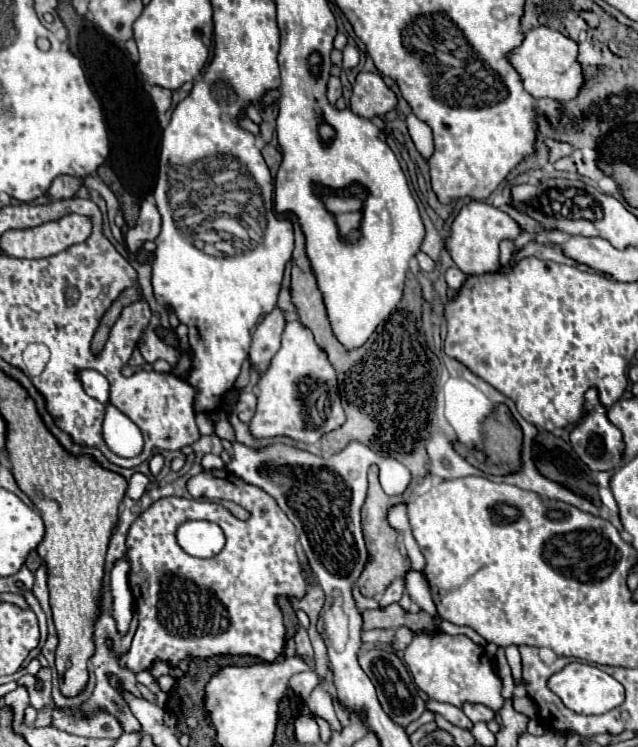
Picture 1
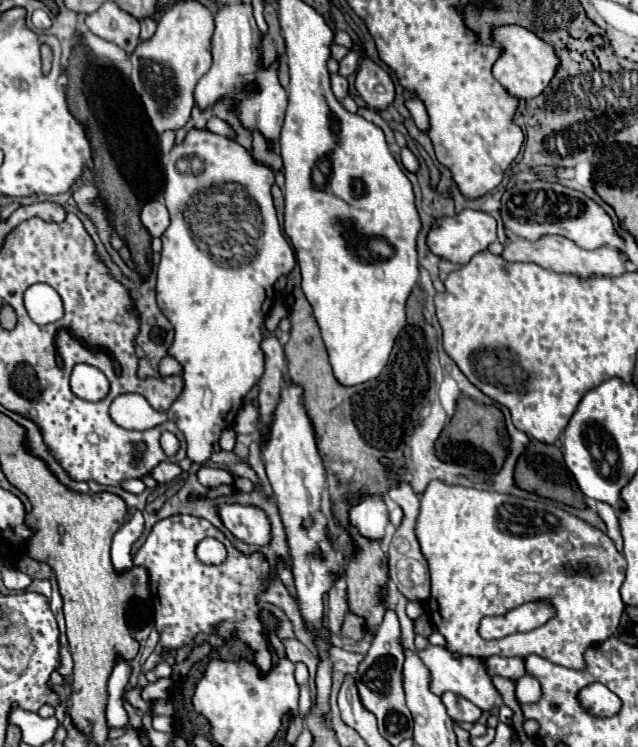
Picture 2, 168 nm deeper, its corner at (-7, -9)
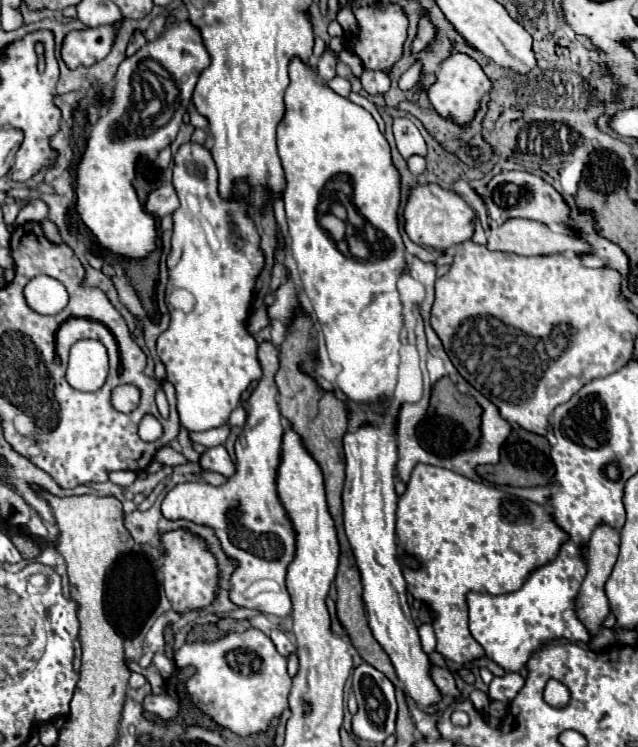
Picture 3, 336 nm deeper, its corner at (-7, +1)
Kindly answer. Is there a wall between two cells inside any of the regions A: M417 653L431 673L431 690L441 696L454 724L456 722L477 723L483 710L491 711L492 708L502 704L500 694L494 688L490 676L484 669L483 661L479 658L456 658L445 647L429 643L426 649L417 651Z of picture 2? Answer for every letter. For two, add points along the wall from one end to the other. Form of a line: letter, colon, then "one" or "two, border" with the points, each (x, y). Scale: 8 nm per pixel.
A: two, border (441, 697), (446, 691), (452, 691), (471, 701), (481, 711)

